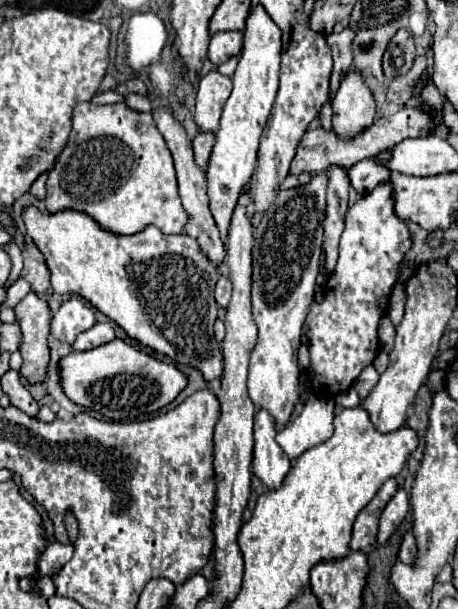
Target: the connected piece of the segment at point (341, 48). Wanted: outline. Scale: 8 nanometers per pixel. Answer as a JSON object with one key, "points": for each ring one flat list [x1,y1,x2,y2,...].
{"points":[[345,26,345,30,339,36,327,36,327,44,333,50,333,60,335,60,333,74,331,74,331,96,339,88,339,82,341,82,343,74,347,74,347,70,351,70,353,38,355,38,355,32,349,26]]}

